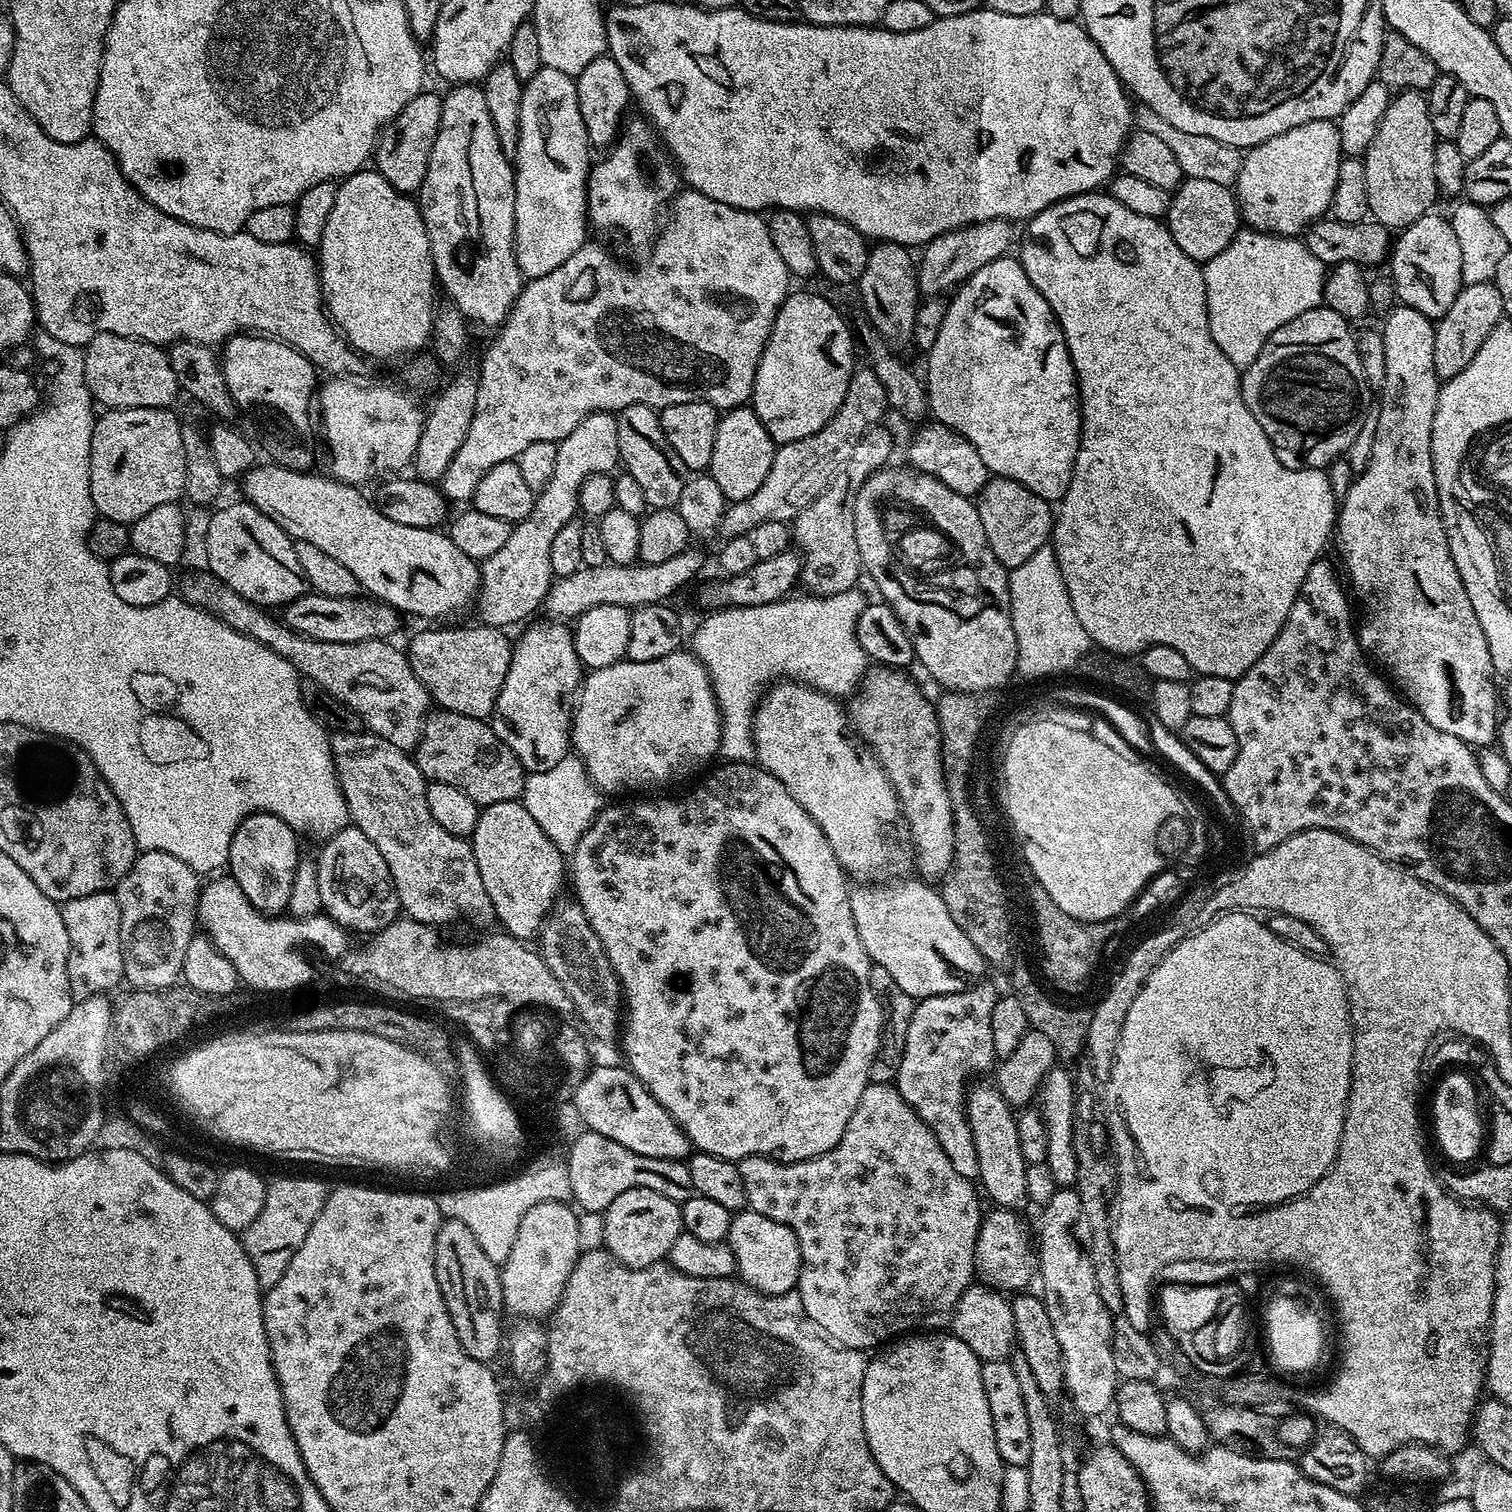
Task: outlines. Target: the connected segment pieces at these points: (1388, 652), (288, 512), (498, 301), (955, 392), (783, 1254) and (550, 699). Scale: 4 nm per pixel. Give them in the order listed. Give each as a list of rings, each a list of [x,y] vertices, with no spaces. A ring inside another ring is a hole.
[[[1403,306],[1393,308],[1391,312],[1383,317],[1383,320],[1382,335],[1386,346],[1386,382],[1378,390],[1380,413],[1376,416],[1376,429],[1372,432],[1372,449],[1368,452],[1368,465],[1361,472],[1359,469],[1358,475],[1352,481],[1349,492],[1339,501],[1334,529],[1334,548],[1336,544],[1336,552],[1340,555],[1341,565],[1339,564],[1339,567],[1342,569],[1342,572],[1342,567],[1344,567],[1345,573],[1343,572],[1343,575],[1346,577],[1346,580],[1346,575],[1348,575],[1349,581],[1347,580],[1347,583],[1350,585],[1350,588],[1350,583],[1352,583],[1353,589],[1351,588],[1351,591],[1354,593],[1354,596],[1354,591],[1356,591],[1357,598],[1368,603],[1369,610],[1376,615],[1376,620],[1380,623],[1359,625],[1358,639],[1360,647],[1391,677],[1395,687],[1403,693],[1413,708],[1419,710],[1422,718],[1426,718],[1426,722],[1430,722],[1430,726],[1435,726],[1435,728],[1442,730],[1445,734],[1454,734],[1454,738],[1462,738],[1462,742],[1471,744],[1477,749],[1482,749],[1495,745],[1498,740],[1498,715],[1496,716],[1496,696],[1498,700],[1496,679],[1498,679],[1498,676],[1490,662],[1490,646],[1486,642],[1486,634],[1482,634],[1482,626],[1478,622],[1478,617],[1474,615],[1474,606],[1470,606],[1470,598],[1466,598],[1466,586],[1462,586],[1462,578],[1458,574],[1458,566],[1454,566],[1454,558],[1450,558],[1450,546],[1448,545],[1446,530],[1444,529],[1444,516],[1440,512],[1440,495],[1438,494],[1438,486],[1434,478],[1434,462],[1432,461],[1434,414],[1438,406],[1438,394],[1442,383],[1434,370],[1434,334],[1436,333],[1436,326],[1434,321],[1426,314]]]
[[[275,462],[257,463],[242,477],[243,499],[253,504],[266,518],[270,518],[293,541],[310,542],[318,550],[330,554],[360,584],[361,589],[371,599],[388,604],[401,614],[425,616],[428,622],[436,622],[439,616],[452,616],[477,597],[480,589],[480,564],[470,559],[443,531],[418,526],[402,526],[402,522],[390,522],[386,514],[377,510],[375,503],[363,496],[355,484],[341,484],[339,480],[326,474],[326,477],[312,476],[311,471],[295,472],[281,468]]]
[[[479,83],[457,84],[447,89],[442,99],[442,122],[434,150],[430,150],[430,166],[418,193],[420,213],[430,238],[432,261],[436,279],[442,285],[447,299],[473,325],[499,329],[510,314],[518,294],[524,289],[526,277],[520,273],[516,261],[514,232],[514,198],[516,173],[509,153],[502,150],[494,121],[486,106],[486,94]]]
[[[1015,255],[1000,256],[994,262],[986,262],[986,266],[982,266],[982,270],[975,272],[951,293],[942,318],[941,329],[934,339],[933,348],[926,352],[926,358],[928,358],[926,387],[931,415],[939,423],[952,428],[959,436],[966,438],[970,442],[970,446],[974,446],[974,450],[978,450],[982,462],[986,462],[992,476],[1001,476],[1007,480],[1018,482],[1022,486],[1026,486],[1026,490],[1038,494],[1038,498],[1043,500],[1049,502],[1063,500],[1066,490],[1070,486],[1070,478],[1074,474],[1074,462],[1078,458],[1080,449],[1080,388],[1076,384],[1076,371],[1068,353],[1066,338],[1062,334],[1062,326],[1058,322],[1054,310],[1050,310],[1050,302],[1046,302],[1046,298],[1042,298],[1042,294],[1038,294],[1034,282],[1030,282],[1026,270],[1020,265],[1019,259]]]
[[[741,1210],[733,1215],[727,1244],[734,1250],[739,1279],[767,1296],[777,1296],[793,1291],[800,1283],[800,1247],[798,1238],[782,1222],[766,1218],[751,1210]]]
[[[564,622],[547,623],[529,623],[520,641],[517,639],[513,643],[510,670],[506,674],[506,682],[502,682],[502,690],[490,717],[492,732],[498,734],[498,738],[510,746],[510,750],[514,750],[525,773],[550,770],[550,766],[558,766],[558,762],[569,755],[572,710],[582,683],[582,665],[574,650],[572,628]]]

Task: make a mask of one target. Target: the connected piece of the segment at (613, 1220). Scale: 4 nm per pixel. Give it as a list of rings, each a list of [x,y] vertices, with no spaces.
[[[645,1188],[618,1194],[603,1214],[606,1222],[604,1247],[618,1263],[628,1268],[648,1268],[651,1264],[661,1263],[667,1257],[670,1246],[674,1246],[674,1238],[680,1236],[684,1227],[680,1204]]]

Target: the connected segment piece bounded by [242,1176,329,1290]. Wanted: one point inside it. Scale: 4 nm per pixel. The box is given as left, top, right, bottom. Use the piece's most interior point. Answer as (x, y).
(292, 1203)

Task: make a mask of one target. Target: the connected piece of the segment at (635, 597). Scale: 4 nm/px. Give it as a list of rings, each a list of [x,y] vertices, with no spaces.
[[[689,548],[675,555],[669,561],[654,563],[623,565],[606,563],[596,567],[582,567],[573,574],[557,577],[544,597],[543,611],[547,611],[554,620],[574,620],[581,613],[594,606],[622,605],[627,608],[640,607],[648,604],[658,604],[667,601],[674,592],[686,585],[692,578],[696,577],[704,564],[704,558],[700,551]]]

